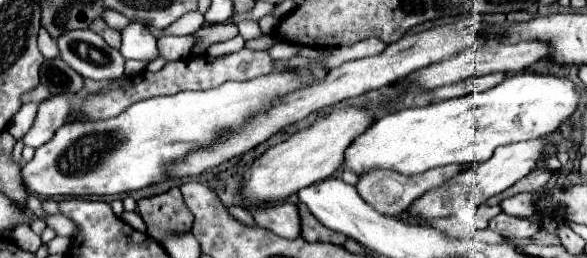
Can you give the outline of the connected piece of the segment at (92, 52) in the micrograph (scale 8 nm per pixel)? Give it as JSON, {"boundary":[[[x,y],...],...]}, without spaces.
{"boundary":[[[72,30],[58,38],[62,60],[80,76],[92,80],[118,80],[124,76],[124,56],[110,48],[102,36],[92,30]]]}

